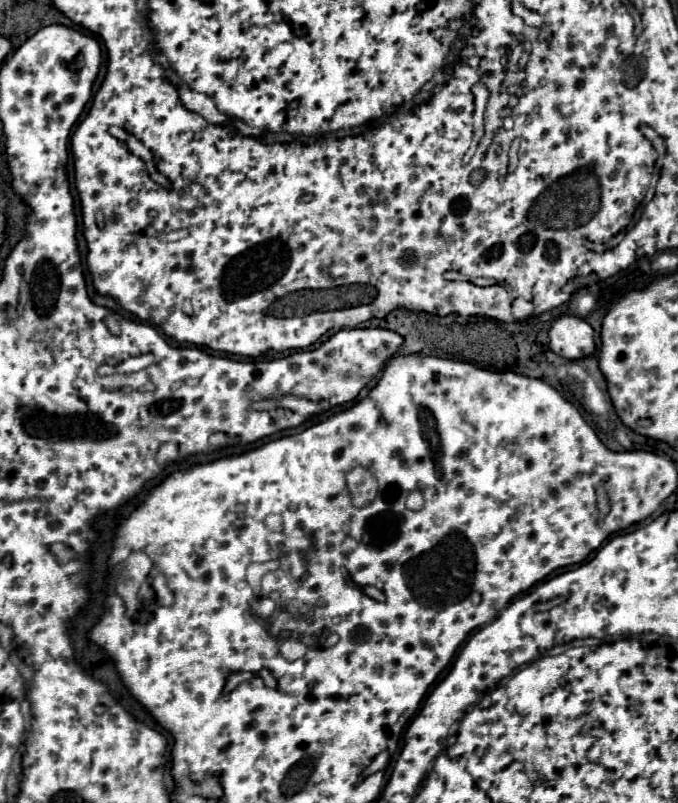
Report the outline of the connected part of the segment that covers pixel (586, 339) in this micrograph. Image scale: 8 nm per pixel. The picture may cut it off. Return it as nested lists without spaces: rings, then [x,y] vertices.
[[[563,315],[549,329],[549,347],[565,359],[585,359],[595,353],[593,329],[579,317]]]

